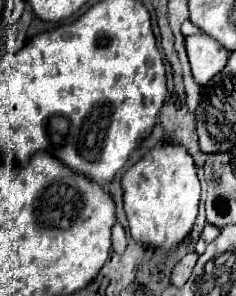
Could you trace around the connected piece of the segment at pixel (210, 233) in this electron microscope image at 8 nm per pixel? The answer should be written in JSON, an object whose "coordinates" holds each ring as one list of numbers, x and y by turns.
{"coordinates":[[206,223,206,227,202,229,202,235,200,235,198,243,196,243,196,253,198,253,198,255,202,255,202,253,206,251,206,245,208,245,210,241,214,241,214,239,218,237,218,233,220,233,220,227]]}

